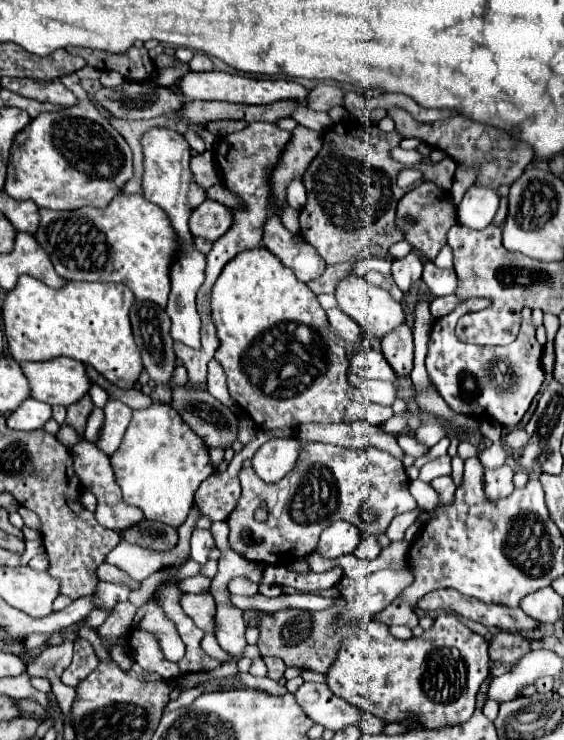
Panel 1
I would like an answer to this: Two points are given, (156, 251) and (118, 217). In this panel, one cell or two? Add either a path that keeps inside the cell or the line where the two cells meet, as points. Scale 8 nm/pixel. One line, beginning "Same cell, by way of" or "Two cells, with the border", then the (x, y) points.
Same cell, by way of (134, 232)

